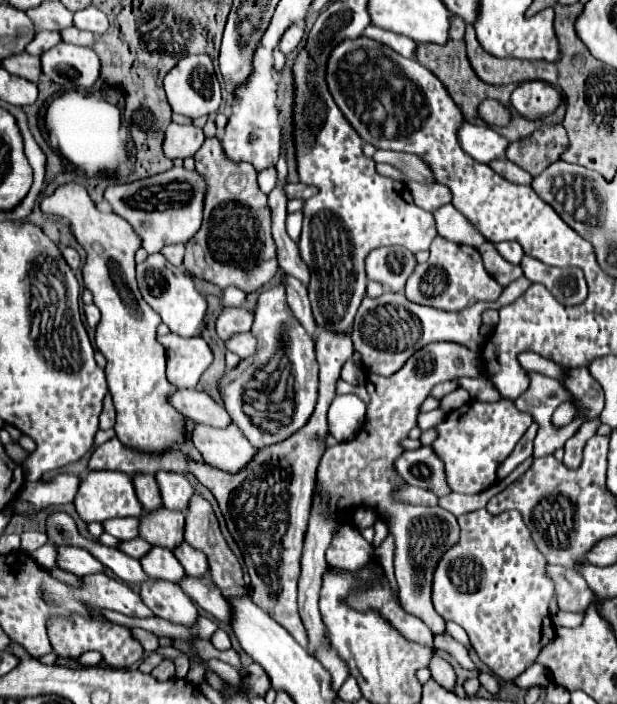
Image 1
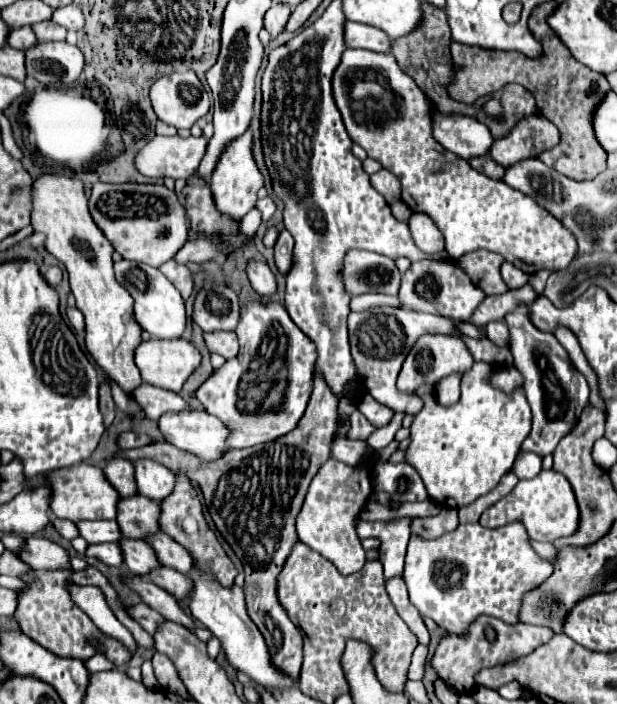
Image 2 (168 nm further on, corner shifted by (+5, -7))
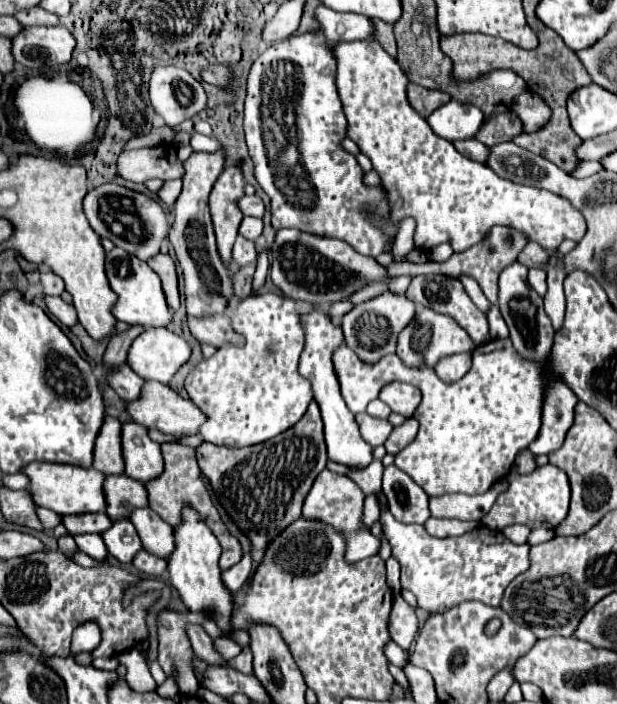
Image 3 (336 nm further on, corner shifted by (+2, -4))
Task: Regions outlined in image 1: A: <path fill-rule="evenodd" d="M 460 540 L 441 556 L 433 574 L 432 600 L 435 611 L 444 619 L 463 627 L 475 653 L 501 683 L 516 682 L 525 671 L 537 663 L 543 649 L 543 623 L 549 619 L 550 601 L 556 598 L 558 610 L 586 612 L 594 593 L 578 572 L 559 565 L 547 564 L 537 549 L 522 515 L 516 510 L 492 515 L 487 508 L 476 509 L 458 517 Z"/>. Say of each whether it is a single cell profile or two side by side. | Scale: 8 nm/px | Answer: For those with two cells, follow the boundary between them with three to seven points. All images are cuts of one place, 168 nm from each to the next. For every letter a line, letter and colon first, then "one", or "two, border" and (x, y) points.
A: two, border (548, 565), (544, 568), (544, 571), (551, 580), (554, 597)

